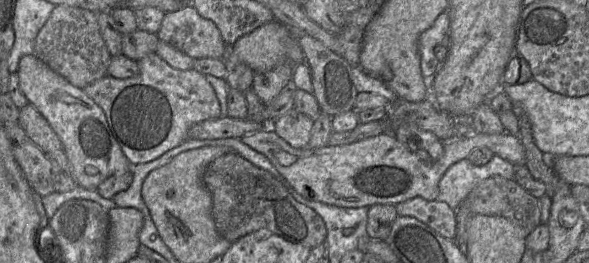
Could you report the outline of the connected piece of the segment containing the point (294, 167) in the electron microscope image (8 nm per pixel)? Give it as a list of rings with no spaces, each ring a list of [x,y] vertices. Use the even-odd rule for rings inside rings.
[[[262,129],[241,137],[244,144],[269,158],[275,168],[303,197],[347,208],[370,207],[374,204],[397,205],[414,197],[437,200],[439,181],[454,163],[467,158],[479,147],[487,147],[494,154],[515,166],[525,166],[525,150],[515,134],[482,134],[469,132],[444,140],[442,157],[426,163],[404,146],[392,133],[357,140],[351,144],[312,149],[293,148],[270,129]]]

